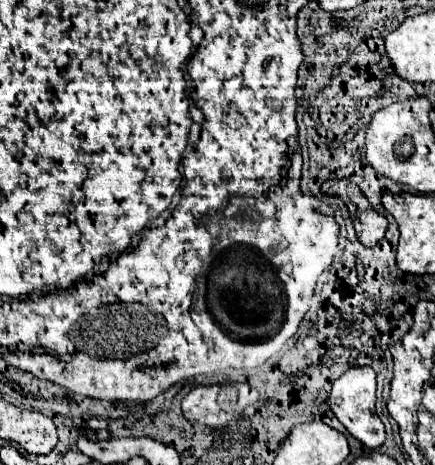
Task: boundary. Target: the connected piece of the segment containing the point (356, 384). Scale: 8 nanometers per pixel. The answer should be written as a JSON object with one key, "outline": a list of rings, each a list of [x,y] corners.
{"outline":[[[354,367],[346,371],[342,377],[334,381],[330,397],[328,397],[328,407],[336,415],[336,419],[346,427],[346,431],[352,437],[356,437],[362,445],[370,449],[382,447],[386,439],[384,425],[374,415],[374,405],[376,405],[376,373],[372,367]]]}

